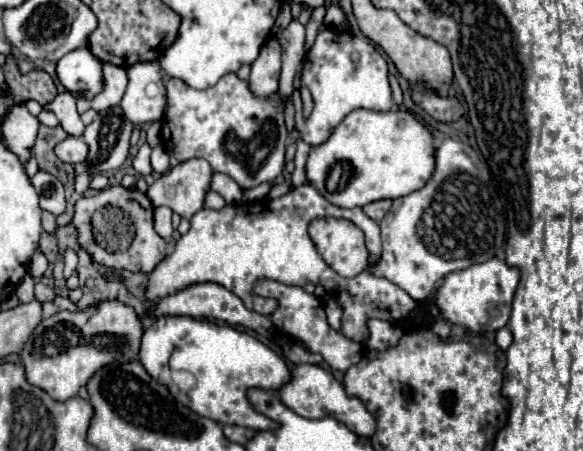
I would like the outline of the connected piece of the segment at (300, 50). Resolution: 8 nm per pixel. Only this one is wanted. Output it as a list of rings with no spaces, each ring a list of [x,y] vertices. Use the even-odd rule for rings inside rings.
[[[292,20],[290,26],[278,36],[282,46],[282,70],[280,70],[280,86],[278,86],[278,98],[284,106],[284,102],[294,92],[294,76],[300,68],[300,62],[306,54],[304,50],[304,26],[298,20]]]

